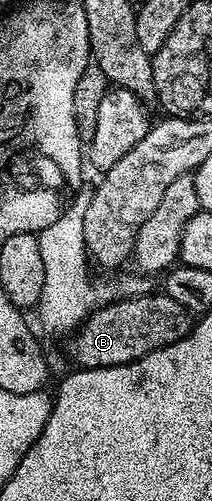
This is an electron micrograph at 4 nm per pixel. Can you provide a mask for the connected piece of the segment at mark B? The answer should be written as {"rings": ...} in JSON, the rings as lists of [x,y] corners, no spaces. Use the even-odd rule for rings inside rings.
{"rings":[[[137,293],[132,296],[134,299],[121,299],[118,303],[109,301],[98,307],[96,311],[92,311],[72,336],[72,339],[74,338],[73,359],[77,362],[74,364],[81,369],[123,365],[151,353],[155,349],[163,349],[167,345],[187,337],[193,329],[194,316],[187,309],[183,309],[183,305],[179,305],[179,301],[175,301],[170,295],[153,294]]]}

